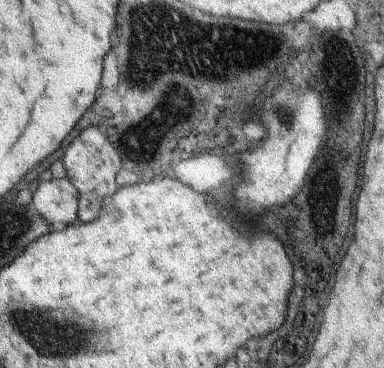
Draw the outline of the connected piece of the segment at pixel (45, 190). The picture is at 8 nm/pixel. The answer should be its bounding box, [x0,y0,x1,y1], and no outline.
[33,178,78,226]

